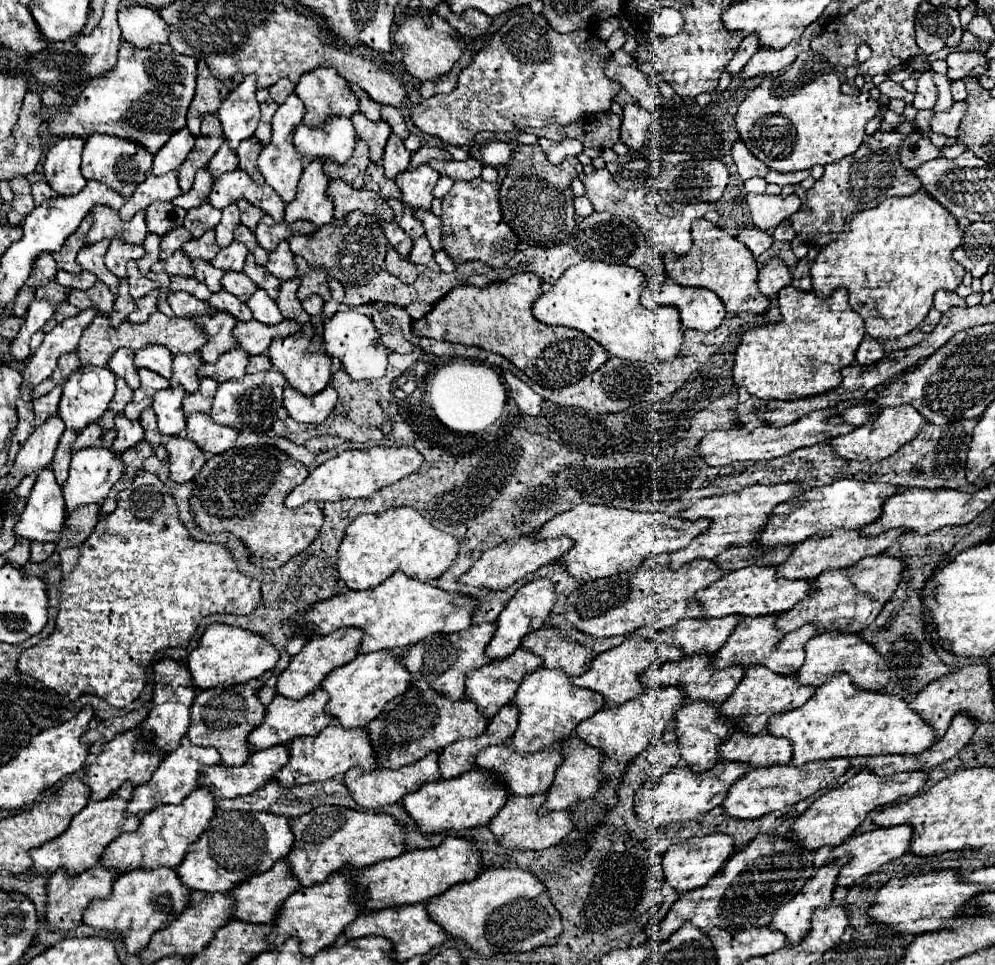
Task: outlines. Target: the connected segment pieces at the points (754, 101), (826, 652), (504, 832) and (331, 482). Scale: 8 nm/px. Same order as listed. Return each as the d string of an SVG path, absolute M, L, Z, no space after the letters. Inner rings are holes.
M803 51L783 73L763 79L749 91L735 123L739 137L757 159L773 171L793 173L855 153L865 139L865 125L877 111L879 105L869 93L845 95L841 91L841 79L825 55Z
M841 631L821 633L821 635L807 641L805 655L807 657L805 657L803 667L797 671L797 679L803 685L819 687L841 671L849 673L849 677L853 679L853 683L857 687L869 689L869 691L881 691L885 687L885 683L889 681L889 667L881 659L881 653L871 643L865 643L859 637L859 633L849 633L849 635L841 635Z
M537 793L537 795L527 795L527 797L511 795L507 803L503 805L503 809L489 823L489 829L495 833L497 841L505 847L521 849L521 851L527 851L527 849L541 851L541 849L547 849L565 841L569 833L573 833L575 829L575 823L571 821L571 811L551 811L545 815L539 815L539 807L545 803L545 797L547 793Z
M371 447L371 449L363 449L363 451L345 451L329 461L325 461L323 465L319 465L317 469L313 469L309 473L309 477L297 485L291 495L287 495L285 505L295 509L303 503L309 501L317 501L317 503L325 503L325 501L341 501L341 499L359 499L359 497L369 497L375 491L379 491L385 485L391 485L411 473L415 473L423 463L423 455L415 449L415 447Z

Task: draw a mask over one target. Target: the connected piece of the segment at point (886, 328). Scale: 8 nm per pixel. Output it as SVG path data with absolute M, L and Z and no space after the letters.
M925 189L909 195L909 197L891 197L879 203L873 209L865 209L855 213L843 227L841 235L833 243L829 243L819 257L811 265L813 291L819 297L829 295L837 287L845 287L849 291L849 303L855 313L859 313L865 321L865 329L871 337L879 341L897 339L913 331L933 307L933 295L939 289L955 291L965 275L965 269L953 261L951 253L961 243L961 233L957 219L941 207L935 199L925 195Z

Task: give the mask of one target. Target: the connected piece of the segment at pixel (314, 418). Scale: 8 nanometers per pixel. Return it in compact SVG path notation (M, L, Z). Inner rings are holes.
M289 385L283 391L283 407L299 423L313 423L313 425L323 423L329 417L335 403L337 403L337 391L331 385L327 385L321 393L313 397L301 395L299 391L293 391L293 387Z

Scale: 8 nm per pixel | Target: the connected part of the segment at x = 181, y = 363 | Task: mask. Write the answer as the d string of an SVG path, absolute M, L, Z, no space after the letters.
M197 351L193 355L175 355L173 357L171 385L181 385L181 387L185 387L187 393L197 391L197 387L199 387L197 369L199 369L199 365L201 365L201 357Z

